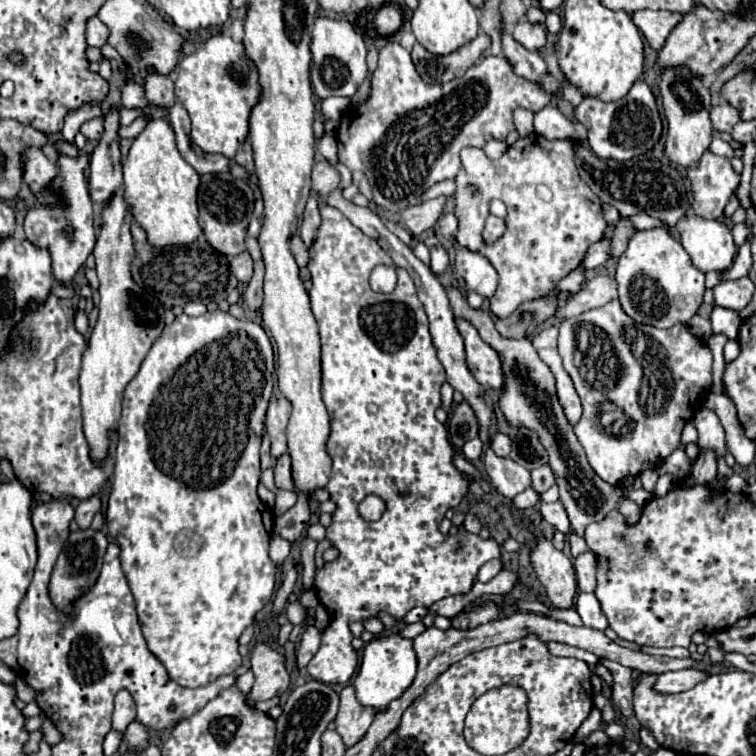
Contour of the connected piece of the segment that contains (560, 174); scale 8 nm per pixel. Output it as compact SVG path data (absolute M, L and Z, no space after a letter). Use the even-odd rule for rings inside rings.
M538 133L520 137L508 151L492 161L482 149L464 147L460 151L462 167L456 175L454 215L458 217L458 243L484 255L500 275L490 309L506 319L522 303L546 295L562 277L574 271L588 247L602 239L606 221L598 195L580 179L574 163L576 141L546 139ZM470 193L476 193L474 197ZM500 199L508 207L506 233L494 245L482 241L488 203Z

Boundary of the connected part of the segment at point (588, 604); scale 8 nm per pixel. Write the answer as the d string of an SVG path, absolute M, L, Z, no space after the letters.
M580 593L578 601L576 601L576 611L582 617L584 627L592 627L592 629L598 629L598 631L608 629L608 619L602 613L600 603L598 603L594 593Z

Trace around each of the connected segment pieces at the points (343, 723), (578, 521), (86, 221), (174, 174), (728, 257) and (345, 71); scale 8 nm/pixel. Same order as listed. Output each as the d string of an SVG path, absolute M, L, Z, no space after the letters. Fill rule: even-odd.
M346 685L340 693L340 711L336 715L336 731L342 735L344 745L356 745L368 731L374 719L372 707L362 707L356 699L354 687Z
M448 287L446 291L448 291L448 299L452 303L454 313L462 319L468 319L478 329L480 337L500 353L502 365L504 365L504 375L506 375L506 387L500 397L500 409L512 427L534 429L536 435L540 437L542 445L546 447L546 451L550 455L550 467L552 467L552 473L556 475L556 483L560 489L560 503L566 509L568 519L570 519L570 531L574 531L578 537L582 537L584 527L588 527L588 523L600 521L612 509L616 509L622 489L604 483L588 465L582 445L578 443L578 439L574 435L574 427L568 423L568 419L562 411L562 405L558 403L554 375L552 375L550 367L536 355L532 343L528 339L502 337L496 331L494 321L490 319L488 313L484 313L480 309L472 309L458 289Z
M60 157L58 163L58 179L54 181L54 189L64 193L64 201L58 209L36 205L28 211L24 221L24 231L28 241L34 247L46 249L52 257L52 273L58 283L68 285L72 283L76 271L86 263L88 255L92 253L96 245L96 227L94 227L94 205L88 195L88 157ZM66 227L72 229L72 233L66 233Z
M152 119L134 139L124 159L124 203L128 203L134 221L146 231L152 247L188 245L202 233L198 225L198 173L180 155L174 129L164 119Z
M694 213L680 219L676 225L676 239L688 253L692 265L704 273L728 269L736 255L736 245L728 225L702 219Z
M318 17L312 25L312 89L320 99L328 97L352 97L366 79L366 44L356 27L348 21Z

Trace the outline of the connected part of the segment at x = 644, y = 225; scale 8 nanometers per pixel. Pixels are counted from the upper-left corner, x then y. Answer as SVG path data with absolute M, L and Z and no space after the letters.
M640 213L638 215L632 216L632 221L636 223L636 227L638 227L639 230L664 227L660 220L654 219L648 216L646 213Z

